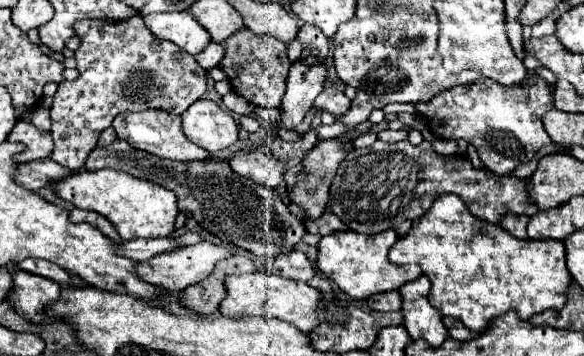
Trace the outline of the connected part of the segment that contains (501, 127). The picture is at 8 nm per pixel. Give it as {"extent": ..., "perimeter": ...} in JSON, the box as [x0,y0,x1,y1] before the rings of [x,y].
{"extent":[413,76,553,176],"perimeter":[[[539,76],[533,82],[523,80],[515,86],[501,86],[491,78],[481,78],[471,84],[443,90],[429,102],[419,102],[413,106],[415,112],[427,120],[429,130],[437,138],[463,138],[475,146],[485,168],[497,176],[509,176],[519,164],[529,162],[541,146],[551,144],[541,118],[553,106],[553,92]]]}

